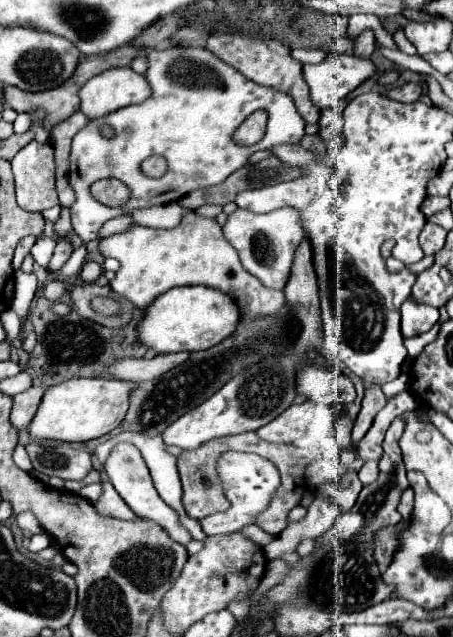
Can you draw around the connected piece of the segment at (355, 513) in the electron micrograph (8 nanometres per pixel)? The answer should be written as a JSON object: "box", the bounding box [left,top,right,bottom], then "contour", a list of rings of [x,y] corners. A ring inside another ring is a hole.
{"box":[299,419,409,611],"contour":[[[395,419],[387,429],[383,441],[383,457],[379,461],[377,481],[363,487],[357,503],[349,511],[339,513],[331,529],[317,539],[317,549],[313,551],[313,555],[301,559],[299,563],[299,567],[309,569],[311,573],[307,587],[309,597],[323,609],[329,607],[341,609],[347,605],[349,611],[363,611],[369,605],[381,603],[387,597],[391,597],[391,585],[383,583],[381,579],[381,571],[373,559],[373,547],[375,547],[375,533],[379,529],[401,521],[397,505],[403,491],[409,487],[399,447],[401,433],[403,433],[403,421]]]}

